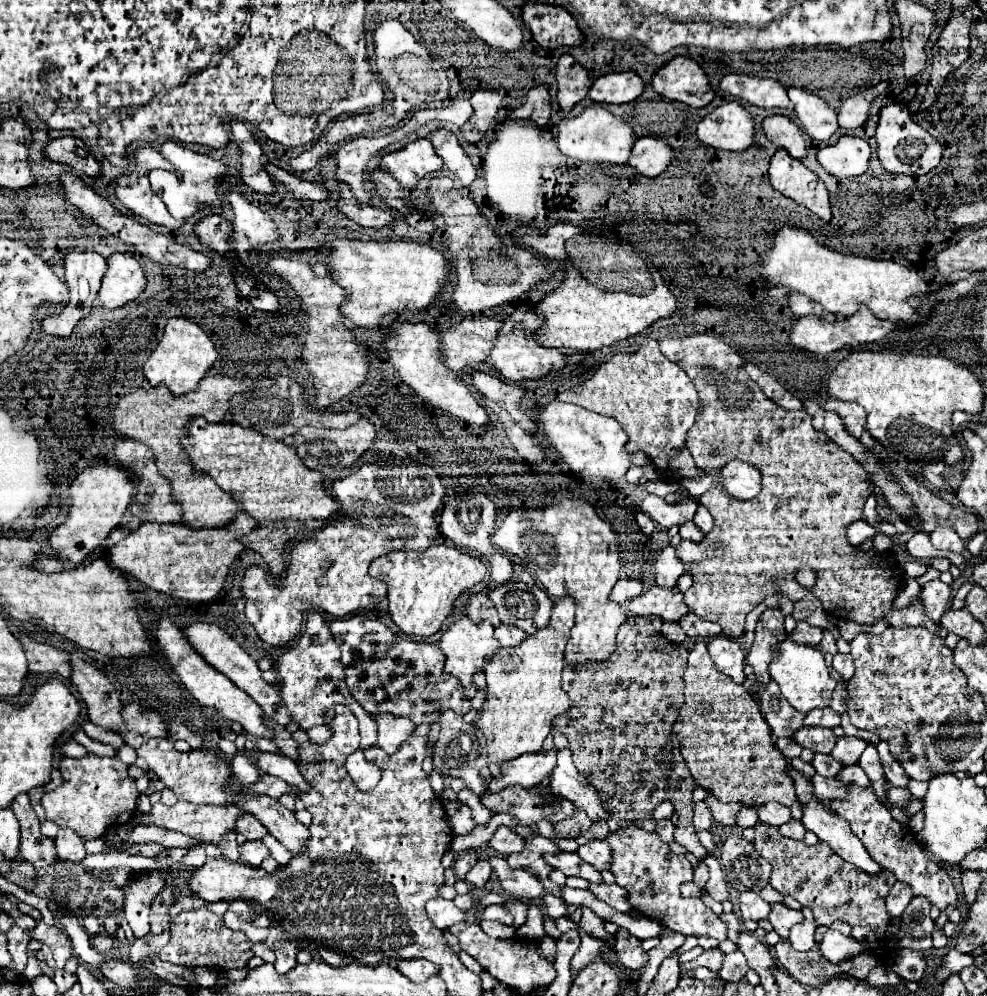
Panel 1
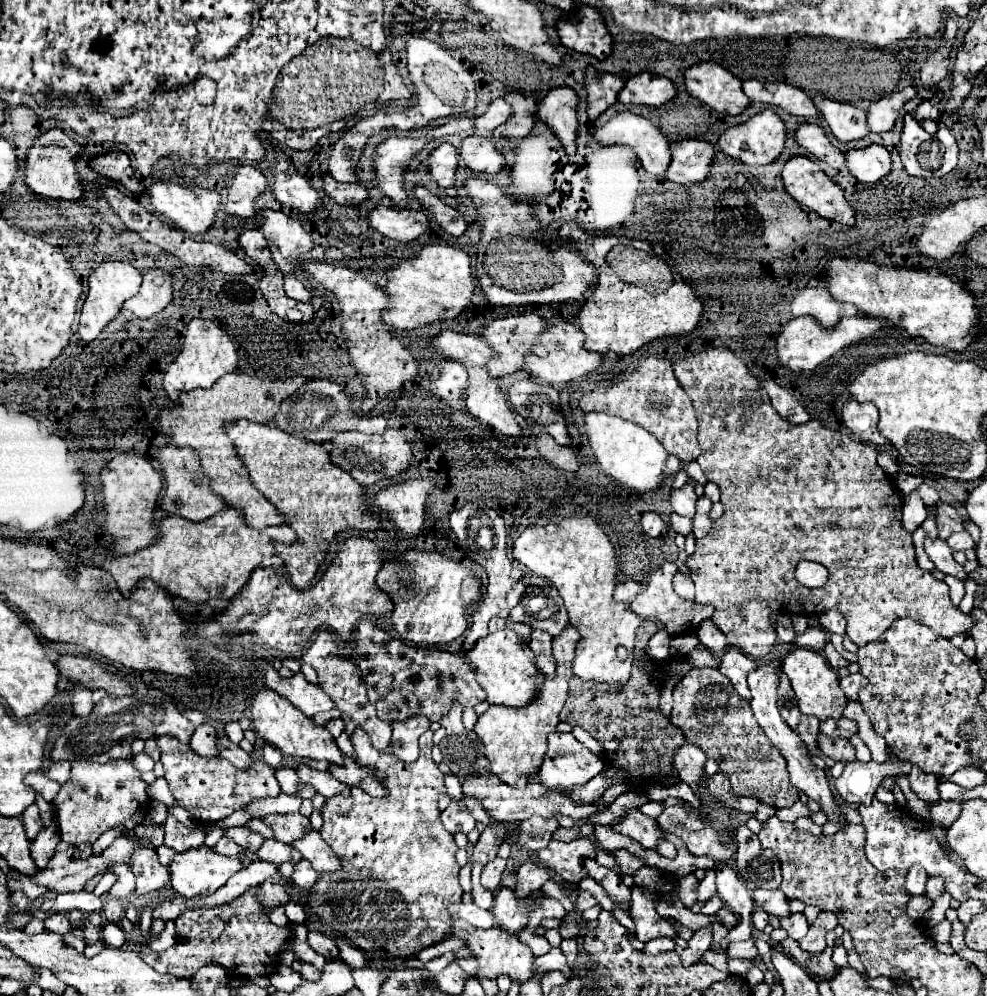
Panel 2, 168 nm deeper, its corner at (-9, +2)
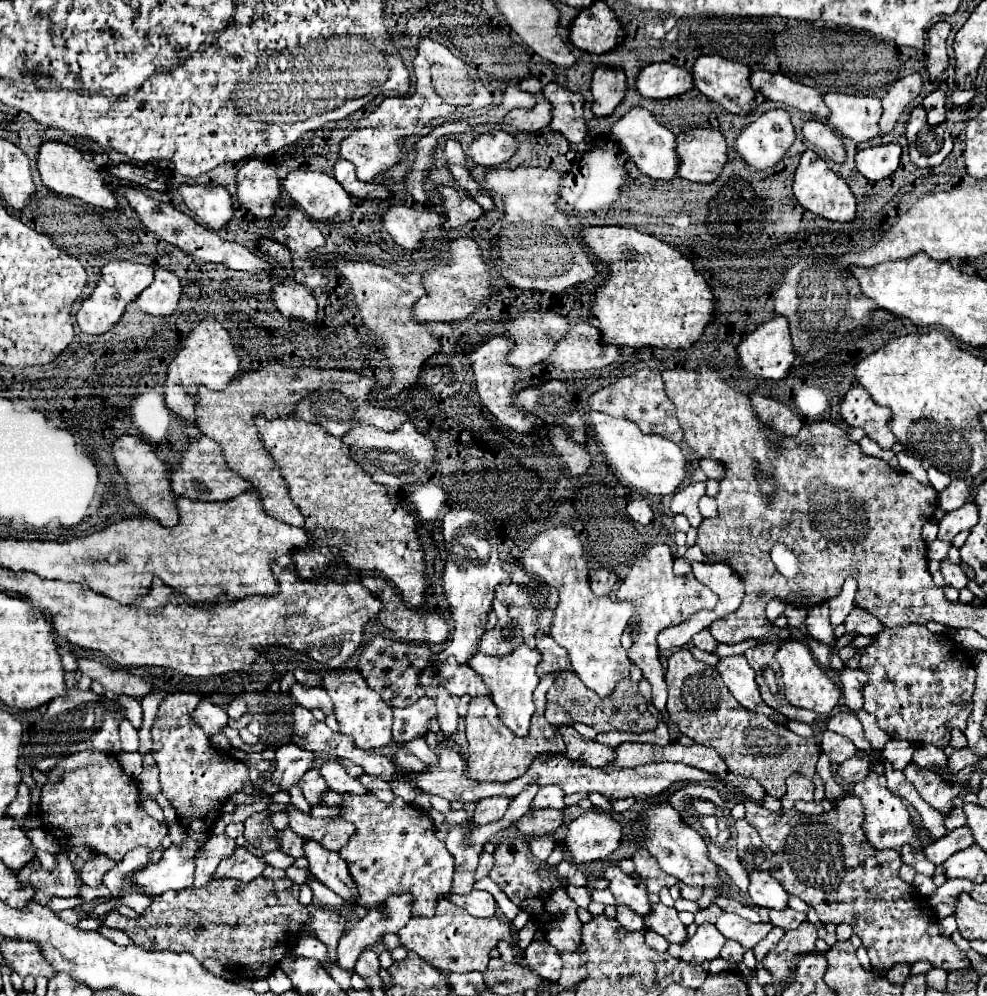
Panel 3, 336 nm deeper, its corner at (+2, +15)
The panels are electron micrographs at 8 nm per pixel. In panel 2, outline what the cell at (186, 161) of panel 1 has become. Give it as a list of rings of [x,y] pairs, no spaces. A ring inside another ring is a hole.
[[[237,166],[231,184],[227,186],[227,212],[239,218],[257,214],[255,202],[267,190],[267,178],[253,166]]]

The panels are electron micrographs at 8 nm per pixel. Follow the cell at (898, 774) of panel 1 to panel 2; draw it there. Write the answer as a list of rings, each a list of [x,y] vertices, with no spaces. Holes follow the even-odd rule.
[[[913,766],[911,774],[909,774],[909,782],[911,782],[911,788],[913,792],[929,802],[929,804],[937,804],[941,798],[939,798],[939,790],[937,790],[937,778],[935,774],[927,774],[923,770],[919,770],[917,766]]]

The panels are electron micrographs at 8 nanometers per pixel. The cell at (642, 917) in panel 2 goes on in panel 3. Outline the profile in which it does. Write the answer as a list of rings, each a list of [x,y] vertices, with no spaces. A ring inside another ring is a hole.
[[[662,903],[652,905],[652,911],[642,919],[648,929],[654,929],[662,937],[666,937],[670,943],[684,943],[686,927],[678,919],[678,911],[674,907],[666,907]]]

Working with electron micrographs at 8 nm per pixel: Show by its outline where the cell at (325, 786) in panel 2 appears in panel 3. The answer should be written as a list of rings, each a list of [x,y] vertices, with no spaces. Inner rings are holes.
[[[326,761],[320,767],[320,775],[326,779],[328,789],[332,789],[336,793],[352,793],[352,795],[366,793],[366,789],[360,785],[360,781],[356,777],[348,775],[344,771],[344,767],[340,767],[336,761]]]

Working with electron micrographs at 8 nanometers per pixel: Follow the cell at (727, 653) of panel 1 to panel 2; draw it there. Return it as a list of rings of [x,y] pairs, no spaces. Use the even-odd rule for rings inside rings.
[[[729,648],[729,650],[725,650],[725,652],[721,654],[719,662],[721,662],[721,668],[719,668],[719,670],[731,680],[731,684],[733,684],[733,688],[739,692],[739,696],[745,698],[745,700],[749,700],[751,694],[749,694],[749,688],[747,688],[747,674],[753,672],[753,670],[757,670],[755,660],[745,658],[745,656],[743,656],[739,650],[735,650],[735,648]]]

